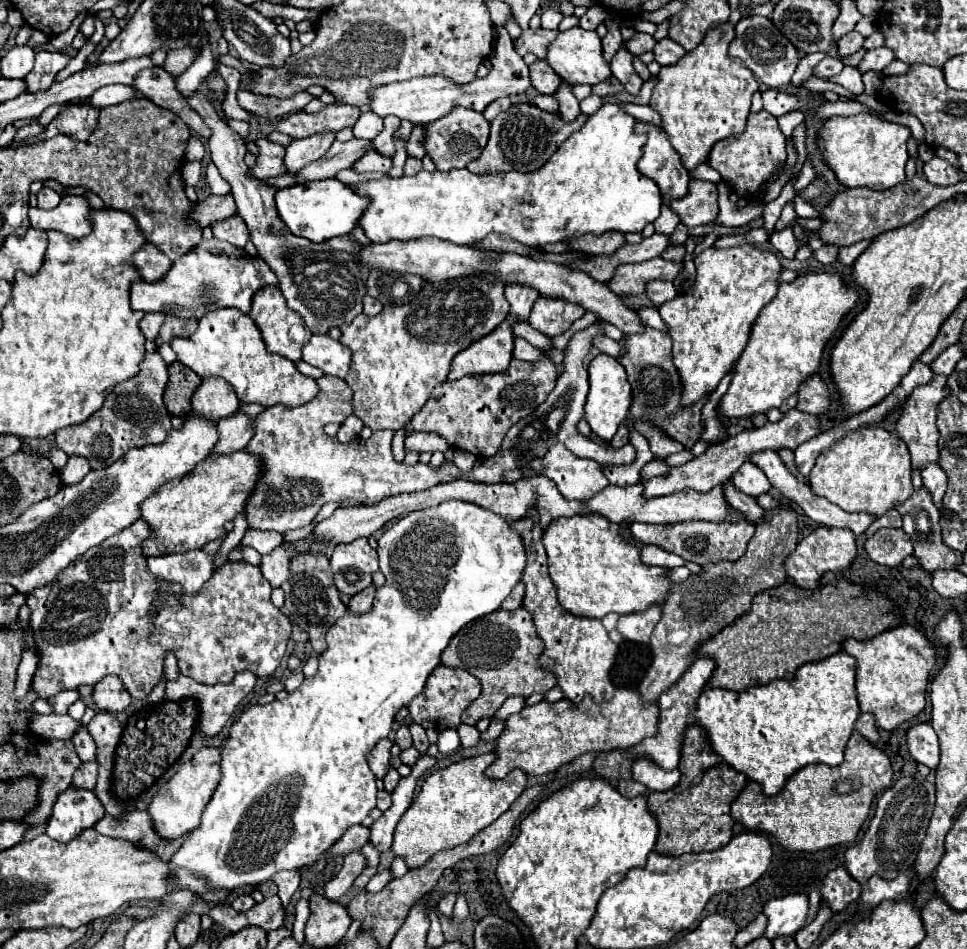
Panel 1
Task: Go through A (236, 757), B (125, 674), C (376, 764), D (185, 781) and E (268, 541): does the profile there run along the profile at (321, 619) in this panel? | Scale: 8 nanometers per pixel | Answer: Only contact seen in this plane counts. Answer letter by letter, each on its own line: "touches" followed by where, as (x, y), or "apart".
A: touches (330, 628)
B: touches (287, 616)
C: apart
D: apart
E: apart

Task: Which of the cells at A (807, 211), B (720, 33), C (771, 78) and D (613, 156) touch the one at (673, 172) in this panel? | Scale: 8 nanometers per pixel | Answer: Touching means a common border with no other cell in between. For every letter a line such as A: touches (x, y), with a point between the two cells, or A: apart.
A: apart
B: touches (675, 149)
C: apart
D: touches (640, 158)

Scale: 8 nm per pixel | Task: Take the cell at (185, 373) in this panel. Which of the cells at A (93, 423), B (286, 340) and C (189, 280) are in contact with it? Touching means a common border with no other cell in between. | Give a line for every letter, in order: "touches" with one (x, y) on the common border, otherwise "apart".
A: touches (164, 392)
B: apart
C: apart

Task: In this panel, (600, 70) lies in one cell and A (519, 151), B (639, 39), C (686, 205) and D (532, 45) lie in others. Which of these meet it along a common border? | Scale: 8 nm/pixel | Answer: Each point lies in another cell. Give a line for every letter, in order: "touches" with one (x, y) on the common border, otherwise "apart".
A: apart
B: apart
C: apart
D: touches (550, 44)

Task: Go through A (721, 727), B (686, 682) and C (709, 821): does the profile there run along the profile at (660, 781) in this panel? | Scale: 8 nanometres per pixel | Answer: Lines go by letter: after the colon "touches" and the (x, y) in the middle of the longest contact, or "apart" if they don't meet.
A: apart
B: touches (655, 763)
C: touches (671, 787)

